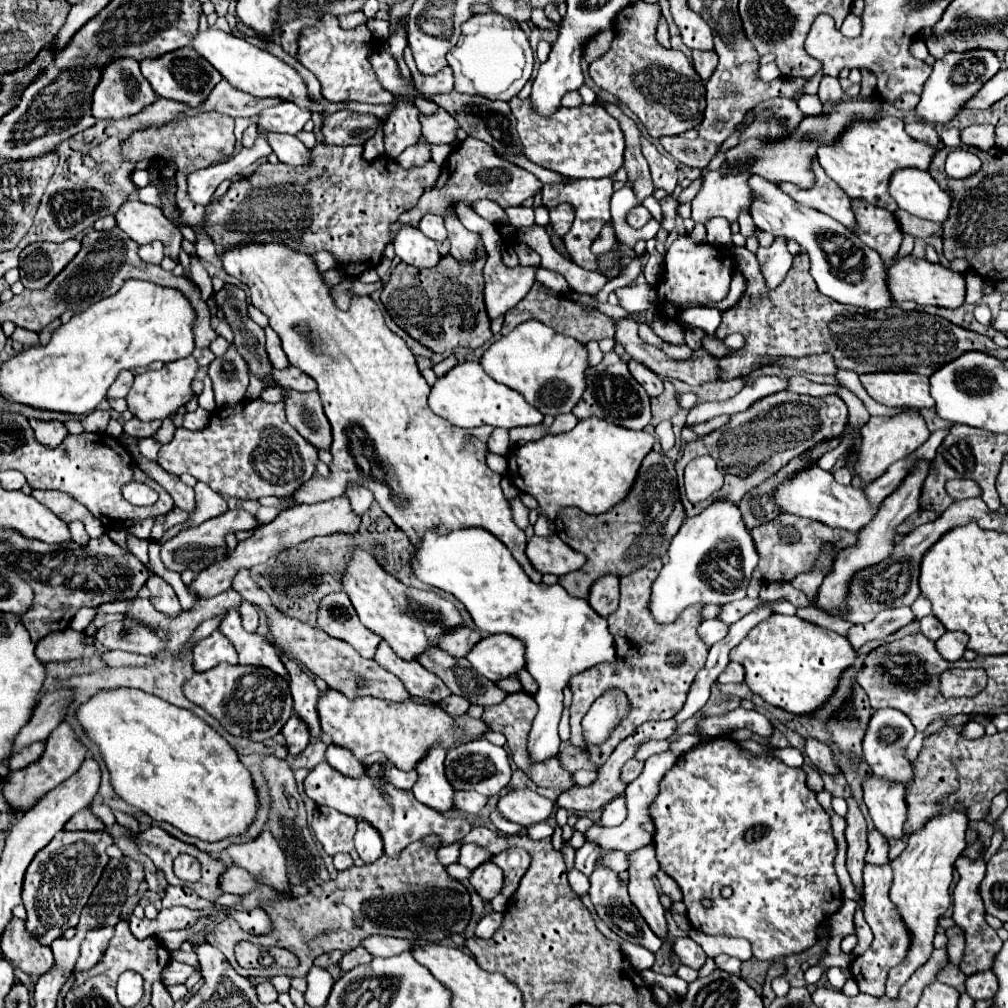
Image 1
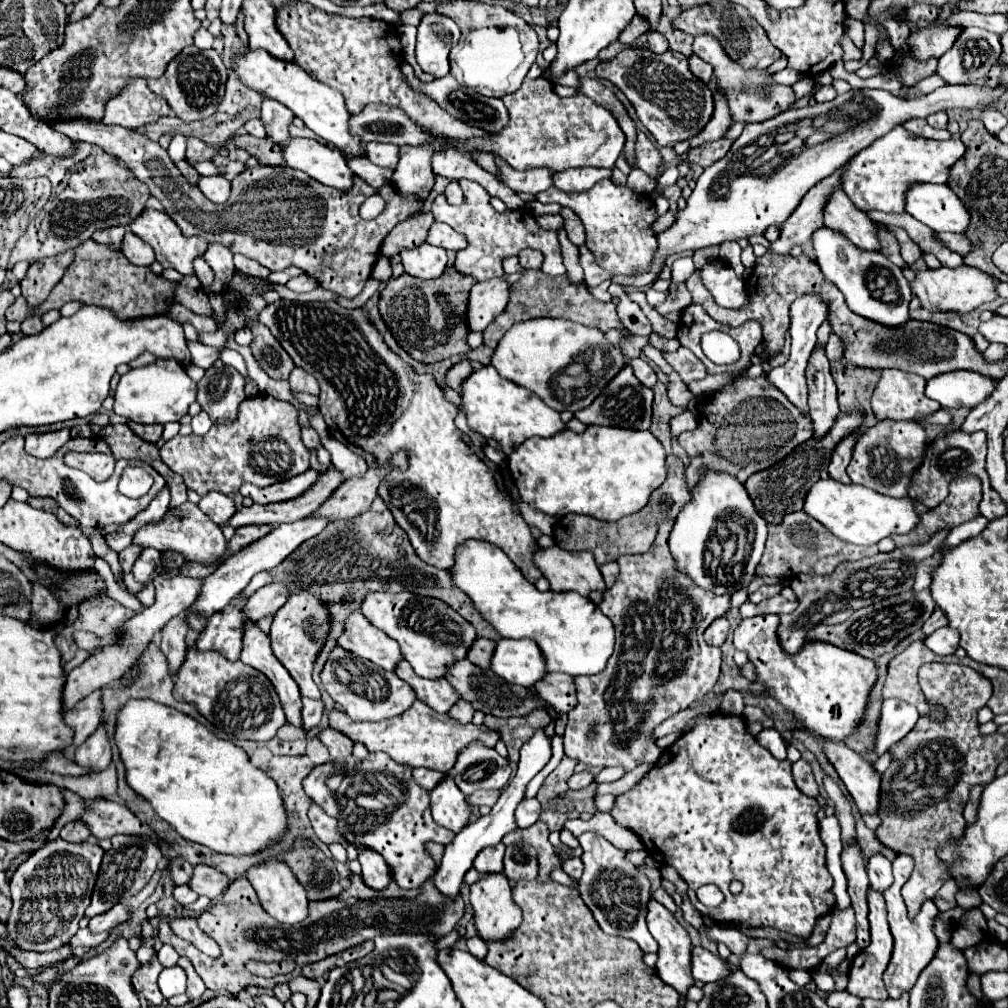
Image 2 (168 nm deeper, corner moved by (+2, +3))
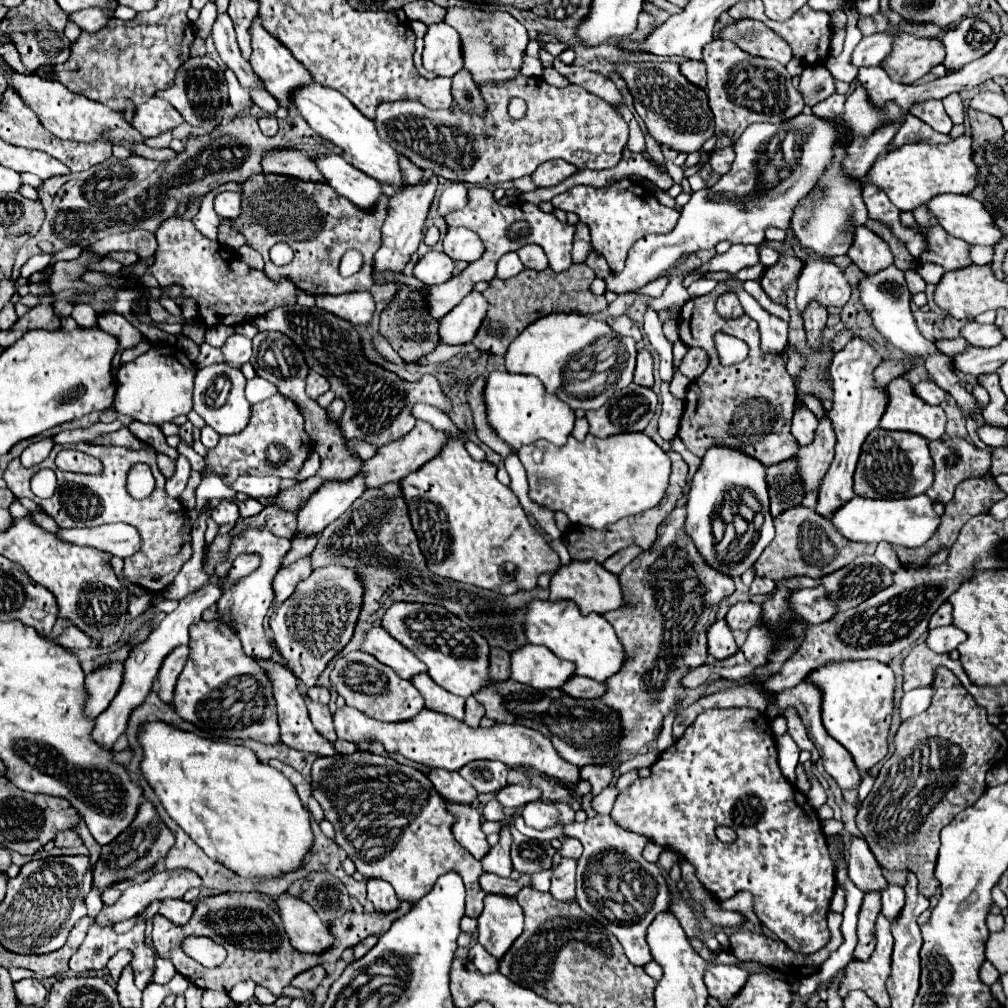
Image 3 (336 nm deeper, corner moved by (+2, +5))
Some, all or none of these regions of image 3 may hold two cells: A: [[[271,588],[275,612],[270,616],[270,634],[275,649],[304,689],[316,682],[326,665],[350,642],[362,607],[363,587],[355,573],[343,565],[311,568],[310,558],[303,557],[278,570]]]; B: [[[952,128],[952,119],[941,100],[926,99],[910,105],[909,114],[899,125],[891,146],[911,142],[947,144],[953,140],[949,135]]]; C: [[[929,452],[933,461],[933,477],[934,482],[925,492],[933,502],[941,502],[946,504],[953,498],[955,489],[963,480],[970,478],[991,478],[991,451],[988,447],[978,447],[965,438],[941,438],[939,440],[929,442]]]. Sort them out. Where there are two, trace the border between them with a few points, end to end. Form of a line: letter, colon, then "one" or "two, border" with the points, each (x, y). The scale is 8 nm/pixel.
A: two, border (313, 570), (296, 585), (293, 592), (282, 603), (275, 607)
B: two, border (909, 114), (915, 115), (937, 131), (948, 134)
C: one

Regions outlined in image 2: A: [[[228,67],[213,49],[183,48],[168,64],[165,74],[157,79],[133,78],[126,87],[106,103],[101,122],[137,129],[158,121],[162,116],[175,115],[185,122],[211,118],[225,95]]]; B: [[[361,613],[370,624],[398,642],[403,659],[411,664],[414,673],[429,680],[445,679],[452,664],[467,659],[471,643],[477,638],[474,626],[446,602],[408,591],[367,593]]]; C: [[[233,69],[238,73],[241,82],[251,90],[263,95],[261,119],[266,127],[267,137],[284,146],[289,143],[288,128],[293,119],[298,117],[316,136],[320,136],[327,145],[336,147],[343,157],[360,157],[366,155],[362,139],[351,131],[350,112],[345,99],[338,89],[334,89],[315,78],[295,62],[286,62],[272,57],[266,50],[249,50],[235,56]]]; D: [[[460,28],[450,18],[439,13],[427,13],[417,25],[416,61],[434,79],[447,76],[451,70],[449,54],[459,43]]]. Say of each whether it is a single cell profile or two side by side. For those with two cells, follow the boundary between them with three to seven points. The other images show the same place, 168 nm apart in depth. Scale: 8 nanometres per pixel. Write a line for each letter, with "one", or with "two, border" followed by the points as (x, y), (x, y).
A: two, border (147, 79), (146, 84), (165, 100), (173, 114)
B: one
C: two, border (263, 96), (277, 99), (295, 116)
D: one

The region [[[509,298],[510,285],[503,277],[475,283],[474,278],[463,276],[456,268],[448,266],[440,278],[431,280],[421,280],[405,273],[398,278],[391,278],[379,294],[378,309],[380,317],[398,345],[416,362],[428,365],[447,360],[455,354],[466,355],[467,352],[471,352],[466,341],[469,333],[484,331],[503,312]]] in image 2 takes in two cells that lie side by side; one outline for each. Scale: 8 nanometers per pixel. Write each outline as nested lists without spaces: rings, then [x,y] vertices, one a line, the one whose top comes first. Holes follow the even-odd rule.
[[[448,266],[440,278],[431,280],[404,273],[387,281],[386,288],[379,294],[380,317],[398,345],[420,364],[435,364],[455,354],[466,355],[471,352],[466,341],[469,335],[466,309],[474,283],[474,278],[463,276],[452,266]]]
[[[503,277],[474,283],[470,289],[466,323],[470,332],[482,332],[503,312],[510,298],[510,285]]]

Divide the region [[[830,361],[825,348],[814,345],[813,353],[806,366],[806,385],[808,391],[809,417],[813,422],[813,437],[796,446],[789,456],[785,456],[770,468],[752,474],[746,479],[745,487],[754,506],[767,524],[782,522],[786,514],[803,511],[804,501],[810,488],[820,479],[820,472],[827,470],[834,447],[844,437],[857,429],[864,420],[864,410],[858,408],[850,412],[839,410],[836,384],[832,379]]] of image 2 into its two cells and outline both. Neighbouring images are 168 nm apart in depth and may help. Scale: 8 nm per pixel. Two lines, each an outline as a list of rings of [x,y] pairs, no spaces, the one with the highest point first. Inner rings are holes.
[[[814,345],[805,371],[814,439],[824,439],[841,412],[838,408],[837,387],[830,371],[831,364],[825,348]]]
[[[862,408],[850,412],[840,412],[840,415],[836,417],[835,424],[832,425],[824,439],[811,437],[807,442],[796,446],[789,456],[785,456],[770,468],[752,474],[750,478],[746,479],[746,491],[750,494],[755,508],[758,509],[760,516],[766,520],[767,524],[777,524],[782,522],[786,514],[803,511],[806,495],[813,484],[820,479],[820,472],[828,469],[834,447],[862,424],[864,414]]]

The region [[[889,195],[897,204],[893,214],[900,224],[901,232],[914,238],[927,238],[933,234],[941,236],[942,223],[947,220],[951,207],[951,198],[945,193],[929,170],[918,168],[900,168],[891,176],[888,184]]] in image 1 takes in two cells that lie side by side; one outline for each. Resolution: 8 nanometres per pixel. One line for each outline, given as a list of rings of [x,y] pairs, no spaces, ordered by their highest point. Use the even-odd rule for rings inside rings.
[[[900,168],[891,176],[889,195],[897,208],[905,209],[915,217],[942,224],[947,220],[951,198],[945,193],[929,170]]]
[[[897,208],[894,213],[897,224],[900,224],[901,232],[912,235],[914,238],[927,238],[933,234],[941,236],[942,225],[935,221],[924,220],[920,217],[915,217],[905,209]]]

